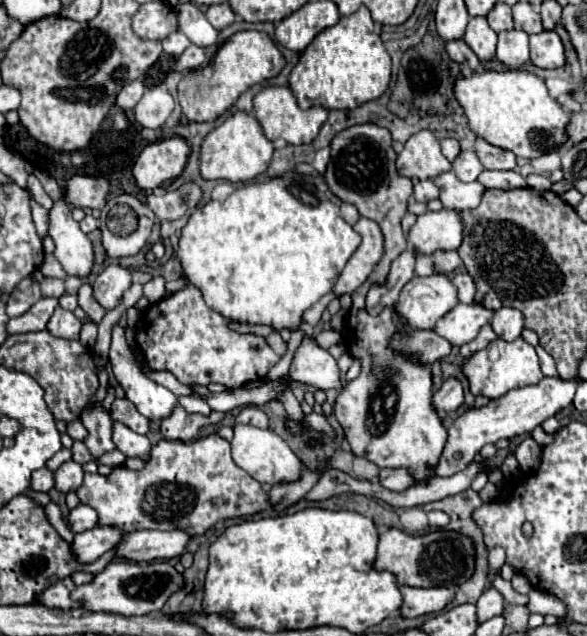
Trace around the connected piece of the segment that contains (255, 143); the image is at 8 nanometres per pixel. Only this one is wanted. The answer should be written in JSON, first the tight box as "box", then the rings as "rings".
{"box":[199,112,273,182],"rings":[[[235,112],[203,138],[199,158],[201,176],[205,180],[229,180],[229,182],[253,180],[255,176],[267,170],[271,154],[273,144],[265,138],[259,122],[245,112]]]}

